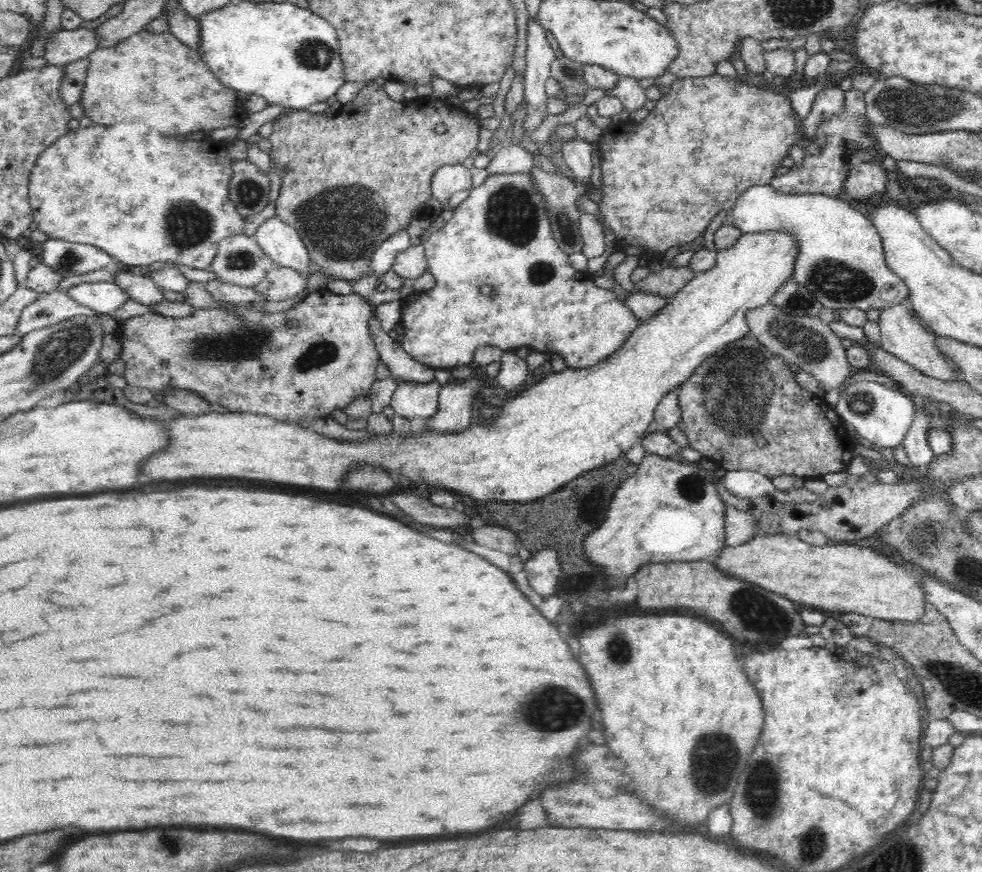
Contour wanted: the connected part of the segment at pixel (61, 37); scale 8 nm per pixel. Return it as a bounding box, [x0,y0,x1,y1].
[43,29,99,66]

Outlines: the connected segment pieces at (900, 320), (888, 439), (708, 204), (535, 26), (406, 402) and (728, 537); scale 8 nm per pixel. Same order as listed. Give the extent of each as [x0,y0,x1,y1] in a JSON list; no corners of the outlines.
[[878,301,963,382],[834,381,915,448],[594,76,800,257],[521,21,556,136],[391,380,442,419],[725,506,760,547]]

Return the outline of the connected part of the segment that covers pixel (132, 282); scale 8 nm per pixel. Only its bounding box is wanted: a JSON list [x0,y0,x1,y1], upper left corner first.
[114,270,164,306]

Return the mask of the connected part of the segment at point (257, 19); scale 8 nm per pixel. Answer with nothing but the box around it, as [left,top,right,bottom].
[198,1,348,110]

